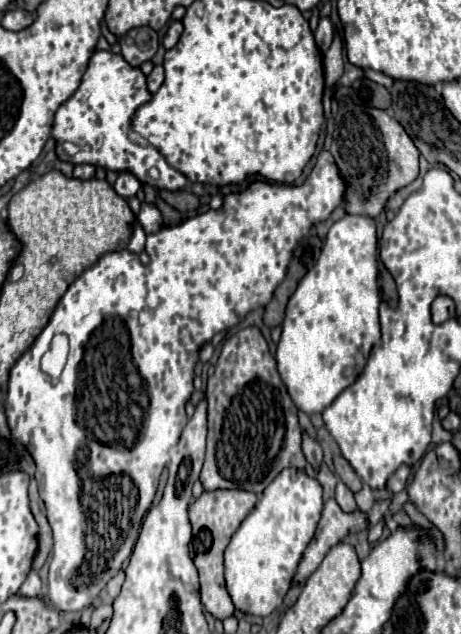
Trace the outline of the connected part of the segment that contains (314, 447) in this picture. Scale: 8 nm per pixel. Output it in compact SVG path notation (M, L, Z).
M304 433L302 449L304 449L304 455L306 455L308 463L314 467L314 471L318 471L318 469L320 469L320 463L322 463L322 447L318 445L318 441L310 439L310 437Z

